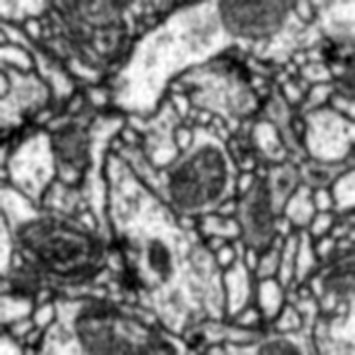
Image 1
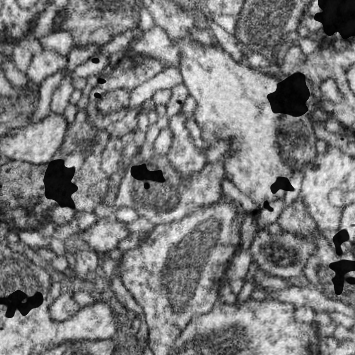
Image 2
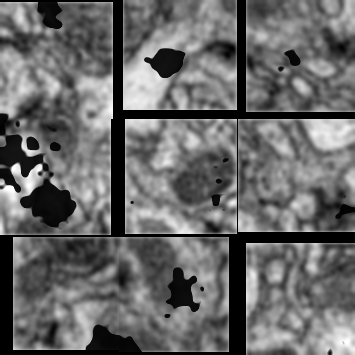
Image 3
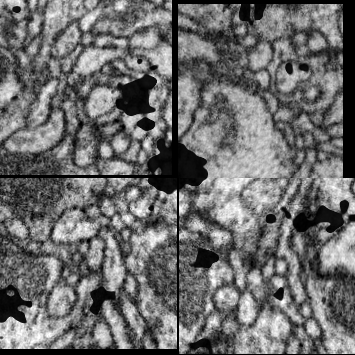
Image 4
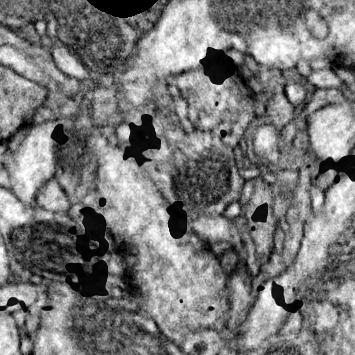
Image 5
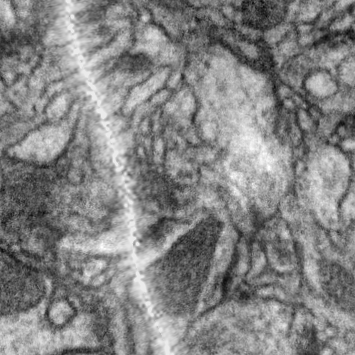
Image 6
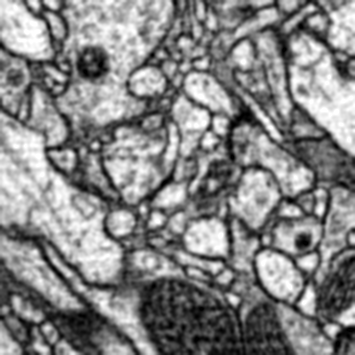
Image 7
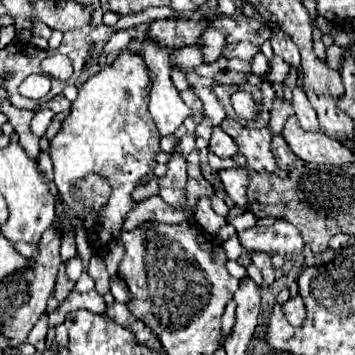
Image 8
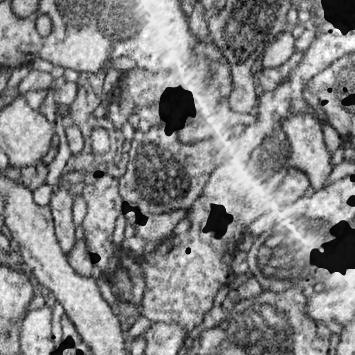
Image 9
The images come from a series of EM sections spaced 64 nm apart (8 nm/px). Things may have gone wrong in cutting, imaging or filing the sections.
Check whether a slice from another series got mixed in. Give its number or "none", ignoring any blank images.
7

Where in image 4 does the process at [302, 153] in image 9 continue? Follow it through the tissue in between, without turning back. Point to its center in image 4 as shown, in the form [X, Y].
[331, 203]

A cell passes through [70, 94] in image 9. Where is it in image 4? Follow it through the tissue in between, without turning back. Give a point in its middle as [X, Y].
[41, 107]

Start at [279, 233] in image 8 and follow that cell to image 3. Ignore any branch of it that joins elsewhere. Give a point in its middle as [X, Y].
[242, 223]

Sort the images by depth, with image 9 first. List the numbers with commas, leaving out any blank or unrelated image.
9, 5, 1, 3, 2, 6, 8, 4

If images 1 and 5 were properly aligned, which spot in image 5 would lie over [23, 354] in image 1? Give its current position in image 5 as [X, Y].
[20, 343]

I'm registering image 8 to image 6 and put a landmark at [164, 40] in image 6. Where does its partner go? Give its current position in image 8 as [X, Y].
[199, 42]

